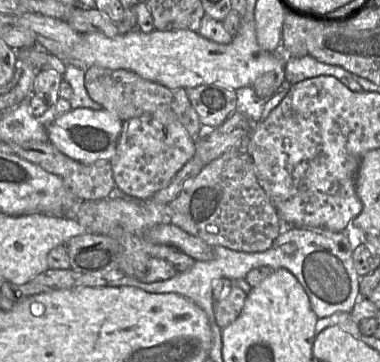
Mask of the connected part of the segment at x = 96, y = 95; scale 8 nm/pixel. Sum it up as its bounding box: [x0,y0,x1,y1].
[84,66,200,142]

